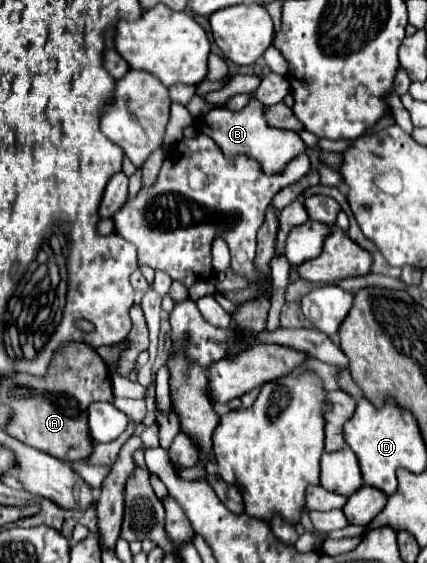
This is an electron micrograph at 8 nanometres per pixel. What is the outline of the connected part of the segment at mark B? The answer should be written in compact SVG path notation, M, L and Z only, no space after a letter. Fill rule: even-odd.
M251 98L249 104L239 112L233 112L227 108L213 108L205 116L197 118L195 126L199 132L209 134L209 138L213 138L217 142L217 146L221 148L225 158L249 156L255 162L259 162L261 170L267 175L282 172L293 158L297 158L299 154L303 154L307 150L305 142L301 140L301 136L297 132L273 130L265 122L265 106L261 106L261 102L257 102L257 98Z

